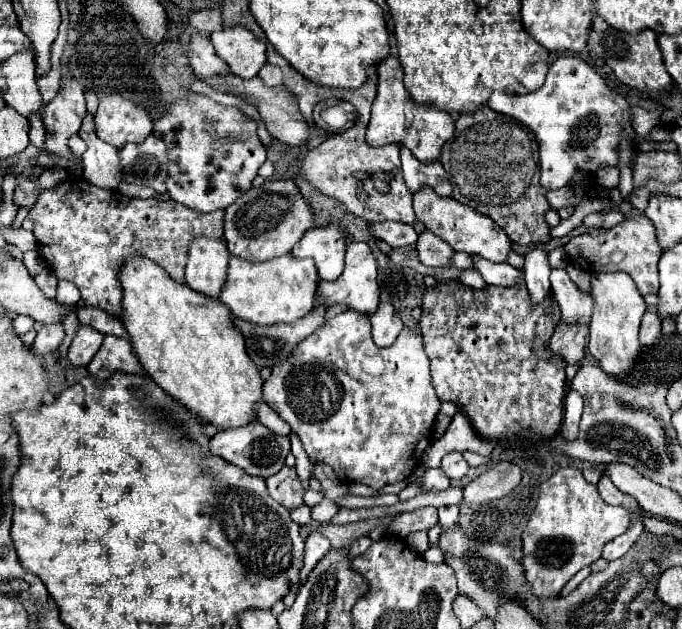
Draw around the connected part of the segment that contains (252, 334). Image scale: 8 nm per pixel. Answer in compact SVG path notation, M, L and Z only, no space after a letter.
M317 305L313 307L305 317L293 321L293 323L277 323L277 325L269 325L269 327L261 327L261 325L253 325L249 321L241 321L237 317L233 317L233 323L235 327L243 333L245 337L245 347L247 347L247 353L251 357L251 361L257 365L257 367L273 367L277 361L283 361L291 355L291 349L293 345L299 345L305 337L309 337L311 333L315 333L321 325L325 325L325 311L327 307L323 305Z

